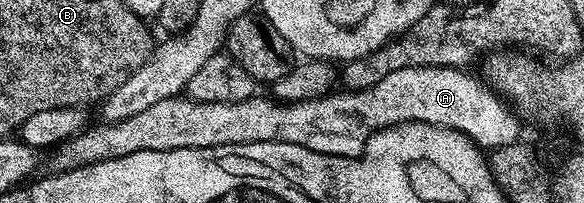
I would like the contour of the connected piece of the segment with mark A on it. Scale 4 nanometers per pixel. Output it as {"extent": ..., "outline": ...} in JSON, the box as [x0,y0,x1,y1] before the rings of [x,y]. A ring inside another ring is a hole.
{"extent":[50,66,520,172],"outline":[[[410,66],[409,68],[397,68],[397,72],[389,72],[389,76],[385,76],[385,80],[377,80],[377,84],[373,84],[368,90],[348,90],[344,89],[343,94],[335,94],[336,92],[328,92],[320,98],[304,98],[301,102],[282,102],[272,100],[270,97],[259,98],[260,96],[252,96],[241,100],[240,102],[196,102],[190,96],[174,96],[157,100],[157,104],[150,105],[143,112],[137,112],[135,116],[129,116],[120,122],[109,122],[106,124],[98,124],[90,130],[84,129],[75,135],[74,138],[67,139],[50,155],[51,170],[58,172],[60,170],[72,170],[73,168],[81,168],[88,166],[94,162],[101,160],[109,160],[110,158],[120,158],[121,156],[129,156],[129,152],[145,152],[146,150],[172,150],[173,148],[209,148],[210,146],[224,146],[225,144],[237,144],[238,142],[293,142],[301,144],[315,152],[322,154],[342,154],[344,158],[354,158],[362,155],[367,142],[371,139],[371,135],[384,130],[387,126],[397,126],[401,122],[428,122],[434,126],[444,126],[447,130],[459,130],[462,134],[467,135],[476,146],[480,148],[498,148],[500,146],[514,146],[520,141],[519,138],[519,118],[520,115],[482,77],[467,74],[466,69],[458,66]]]}

